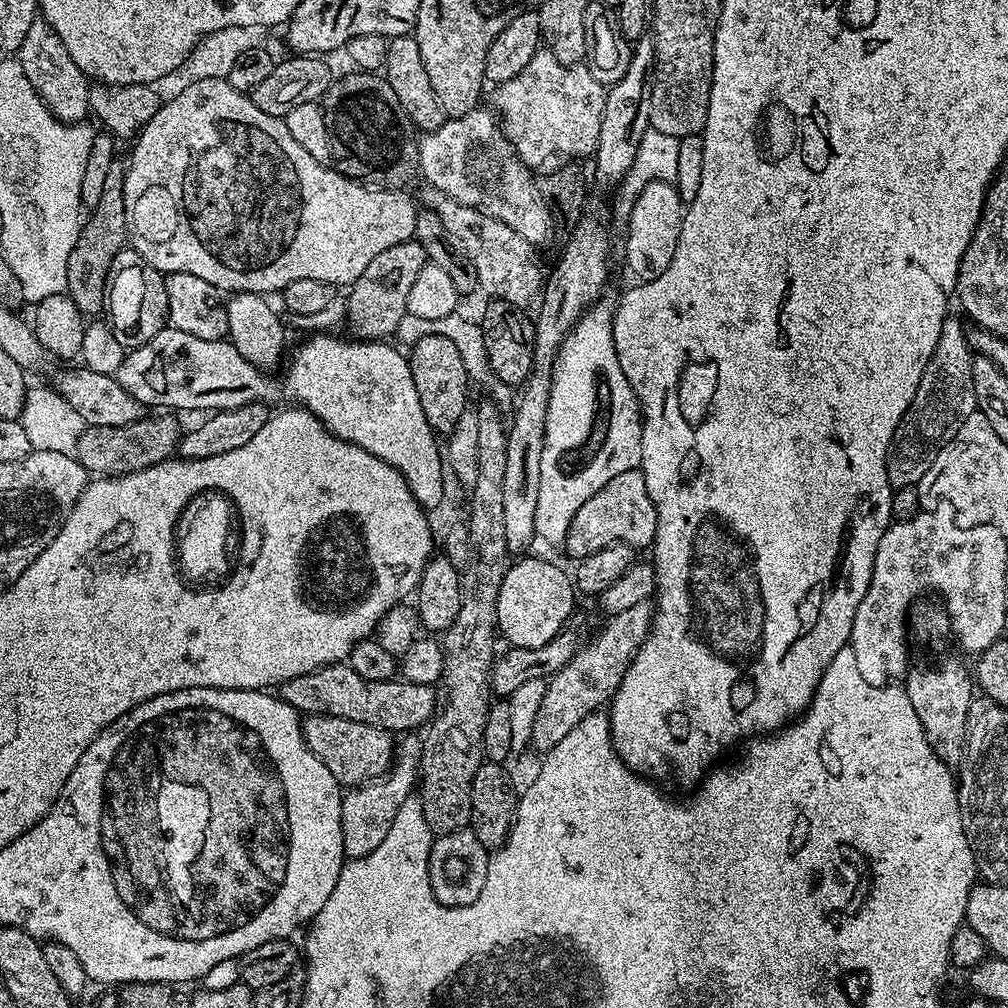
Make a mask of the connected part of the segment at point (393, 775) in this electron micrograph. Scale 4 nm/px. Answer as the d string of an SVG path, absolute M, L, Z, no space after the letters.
M408 734L399 741L394 752L392 767L379 782L369 782L359 788L349 788L342 795L342 842L345 857L357 860L370 850L375 850L386 838L390 826L394 826L394 818L398 818L398 810L402 810L406 798L413 795L420 775L420 749L422 740L419 735Z

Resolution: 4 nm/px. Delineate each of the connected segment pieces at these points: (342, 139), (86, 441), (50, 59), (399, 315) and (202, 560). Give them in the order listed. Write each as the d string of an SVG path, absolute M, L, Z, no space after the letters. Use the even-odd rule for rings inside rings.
M349 71L349 76L333 79L328 93L322 98L326 126L330 130L332 159L337 172L350 180L359 180L365 186L381 190L404 190L415 176L420 166L420 141L412 119L402 110L398 94L390 90L383 75L375 72Z
M148 414L144 419L130 422L126 426L85 427L82 438L78 438L75 458L89 474L100 478L125 476L161 464L180 447L182 427L172 416L175 415Z
M34 22L30 30L26 30L26 38L22 42L18 59L26 78L30 78L30 86L34 86L42 102L57 116L63 124L78 124L87 121L90 116L88 103L90 102L89 77L70 58L62 38L43 22Z
M413 238L406 242L398 242L398 246L390 246L390 250L382 250L378 258L373 258L370 266L362 270L353 284L348 296L348 324L352 327L351 335L357 340L380 342L399 326L408 316L408 295L410 286L414 286L414 278L424 265L429 263L426 250Z
M213 491L198 493L192 503L185 506L182 518L176 522L174 546L179 569L190 580L196 572L200 574L201 585L204 586L217 585L234 568L234 552L228 549L228 527L234 524L234 516L231 511L212 513L216 500L218 496Z

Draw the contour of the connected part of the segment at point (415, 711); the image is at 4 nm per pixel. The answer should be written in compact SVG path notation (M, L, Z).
M337 662L335 664L326 664L323 668L315 668L313 672L307 672L298 678L290 678L285 684L279 685L278 696L279 699L286 701L290 706L294 706L296 711L301 714L346 718L350 722L384 728L393 734L408 734L413 730L423 729L431 721L432 717L436 715L438 711L436 690L433 685L412 684L403 678L370 682L366 678L362 678L362 674L354 674L354 670L348 667L347 663Z

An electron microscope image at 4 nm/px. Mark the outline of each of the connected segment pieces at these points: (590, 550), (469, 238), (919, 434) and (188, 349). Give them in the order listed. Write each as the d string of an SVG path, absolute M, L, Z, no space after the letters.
M631 468L622 474L614 474L614 478L610 478L602 490L598 490L598 494L590 494L590 498L586 498L570 522L562 548L576 562L611 544L630 544L637 550L643 550L656 537L657 526L658 514L650 498L650 490L646 490L644 473L639 468Z
M429 187L423 203L433 208L442 218L442 226L446 226L449 236L464 253L465 260L474 266L476 282L481 289L489 292L489 297L504 300L508 304L528 306L537 299L542 292L542 272L540 276L540 260L536 257L537 249L522 234L510 230L506 222L495 220L477 208L466 206L448 196L439 189Z
M955 318L944 320L938 346L934 346L934 354L922 374L922 382L918 382L918 390L900 420L892 445L888 447L886 470L893 489L919 485L926 470L930 470L934 458L938 458L954 434L958 434L962 422L966 422L966 418L977 411L974 378L970 378L973 355L966 328Z
M165 326L154 339L144 344L142 355L144 360L124 359L115 377L131 396L138 398L140 404L145 406L153 404L156 407L153 409L156 410L185 408L188 412L200 412L203 408L208 408L207 410L237 408L247 404L272 402L276 396L276 384L271 380L272 376L242 358L235 346L227 339L194 338L194 334L182 334L182 330Z

